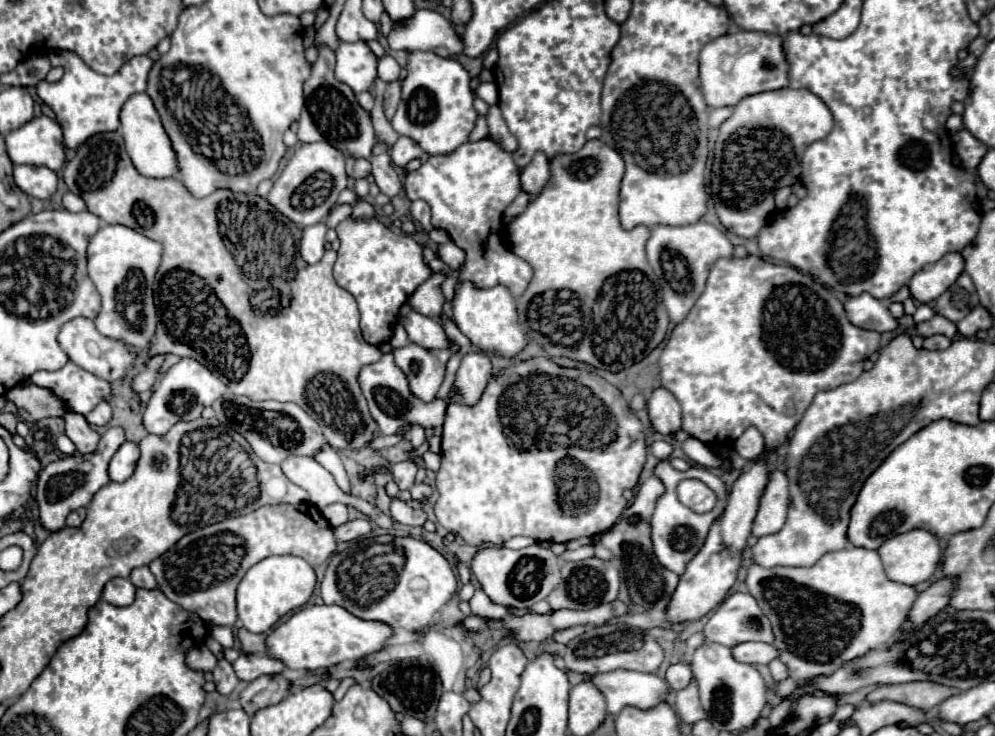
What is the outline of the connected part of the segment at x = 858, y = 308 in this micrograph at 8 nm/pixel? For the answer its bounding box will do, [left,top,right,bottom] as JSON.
[845,295,898,333]

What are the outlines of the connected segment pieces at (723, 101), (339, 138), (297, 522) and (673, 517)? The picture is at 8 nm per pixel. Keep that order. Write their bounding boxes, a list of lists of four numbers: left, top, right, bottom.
[[699,31,789,107],[297,47,375,159],[149,505,337,625],[651,461,727,575]]

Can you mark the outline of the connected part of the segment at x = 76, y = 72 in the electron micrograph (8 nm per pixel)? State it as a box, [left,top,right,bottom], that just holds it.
[37,51,153,149]

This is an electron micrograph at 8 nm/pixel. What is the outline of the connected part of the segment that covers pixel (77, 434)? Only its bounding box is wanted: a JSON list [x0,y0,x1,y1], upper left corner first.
[63,411,101,453]

